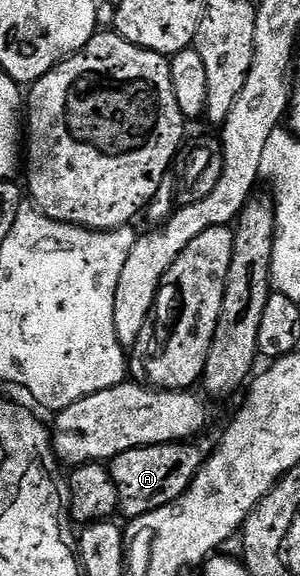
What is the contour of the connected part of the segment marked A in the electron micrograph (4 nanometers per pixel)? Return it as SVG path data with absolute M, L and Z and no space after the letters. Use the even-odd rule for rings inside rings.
M170 441L160 445L133 447L121 455L112 457L109 468L113 481L117 483L119 513L134 519L157 507L173 503L180 495L191 488L193 479L205 464L205 453L187 441Z

